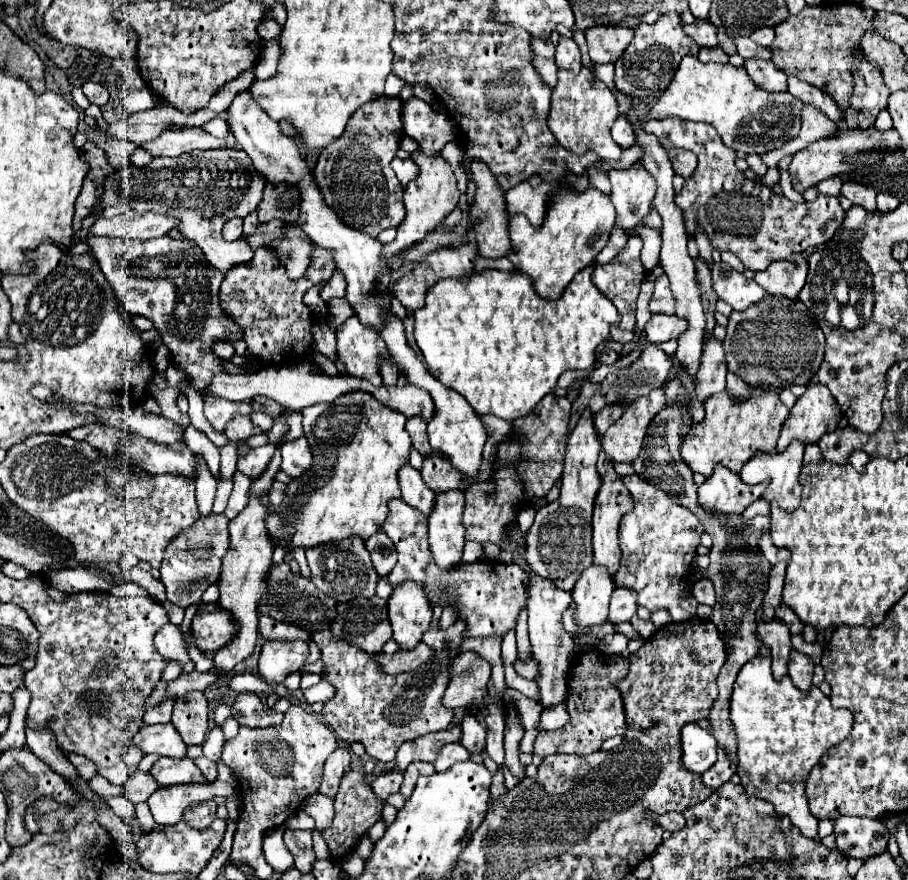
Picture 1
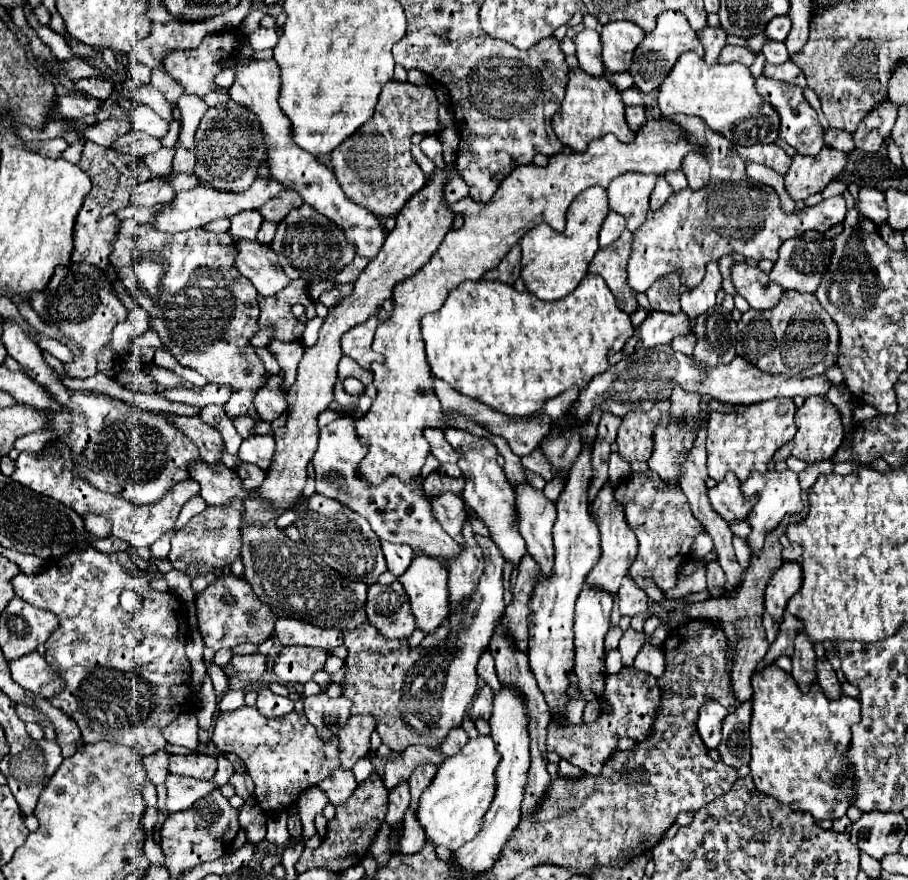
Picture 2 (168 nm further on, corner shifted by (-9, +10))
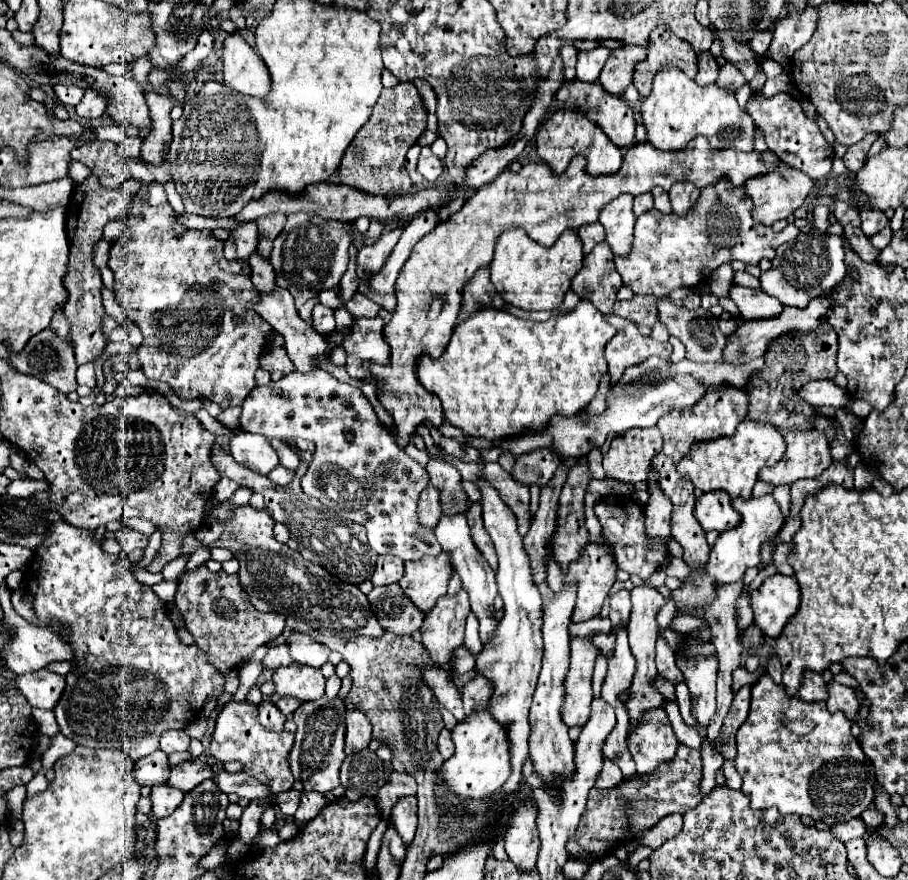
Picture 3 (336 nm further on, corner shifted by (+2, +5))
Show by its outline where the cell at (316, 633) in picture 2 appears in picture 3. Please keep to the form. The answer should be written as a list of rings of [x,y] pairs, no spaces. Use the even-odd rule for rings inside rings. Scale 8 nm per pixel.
[[[293,635],[289,639],[289,649],[291,649],[291,657],[297,663],[311,667],[321,667],[323,663],[327,663],[329,657],[329,647],[313,641],[307,635]]]

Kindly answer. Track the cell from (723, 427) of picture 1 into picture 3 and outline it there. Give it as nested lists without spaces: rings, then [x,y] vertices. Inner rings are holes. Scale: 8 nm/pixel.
[[[745,419],[739,423],[737,433],[733,437],[721,437],[707,443],[695,443],[691,453],[681,459],[677,471],[679,475],[687,475],[693,487],[707,491],[727,491],[733,499],[749,499],[751,489],[757,481],[757,475],[761,467],[773,467],[777,465],[785,455],[785,439],[781,437],[779,429],[775,429],[769,423],[757,423],[751,419]]]

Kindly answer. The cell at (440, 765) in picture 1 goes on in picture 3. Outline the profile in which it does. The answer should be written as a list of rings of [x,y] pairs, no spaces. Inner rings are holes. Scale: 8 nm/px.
[[[443,729],[441,735],[439,735],[439,751],[445,759],[449,759],[453,755],[453,741],[451,741],[449,729]]]

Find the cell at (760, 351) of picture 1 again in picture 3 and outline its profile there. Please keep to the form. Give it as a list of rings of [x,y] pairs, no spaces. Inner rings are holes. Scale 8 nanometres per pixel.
[[[823,323],[811,333],[799,333],[799,335],[791,333],[783,335],[781,339],[775,339],[765,355],[765,369],[761,371],[761,379],[751,379],[747,385],[749,393],[747,417],[753,421],[769,423],[777,427],[783,435],[787,431],[801,431],[801,427],[817,427],[817,431],[823,431],[831,443],[837,435],[835,425],[829,421],[829,417],[819,417],[815,407],[803,403],[797,393],[809,381],[833,379],[837,375],[835,359],[837,359],[837,333],[827,323]]]

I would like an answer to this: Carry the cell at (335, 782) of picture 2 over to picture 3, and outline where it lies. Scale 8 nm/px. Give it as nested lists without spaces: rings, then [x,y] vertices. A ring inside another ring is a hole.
[[[329,697],[301,703],[293,713],[293,721],[297,723],[295,745],[289,755],[293,777],[301,779],[305,791],[327,793],[339,787],[339,769],[345,759],[345,703],[341,699]]]

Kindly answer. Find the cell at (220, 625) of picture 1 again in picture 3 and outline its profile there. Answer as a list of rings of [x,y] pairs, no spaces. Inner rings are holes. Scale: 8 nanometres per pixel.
[[[205,565],[187,571],[179,579],[175,605],[185,619],[185,627],[195,637],[197,647],[213,657],[211,663],[221,673],[249,661],[257,647],[277,639],[285,629],[283,613],[261,613],[251,605],[251,599],[241,587],[237,575],[227,575],[225,571],[213,573]],[[223,655],[227,655],[227,659],[223,659]]]

